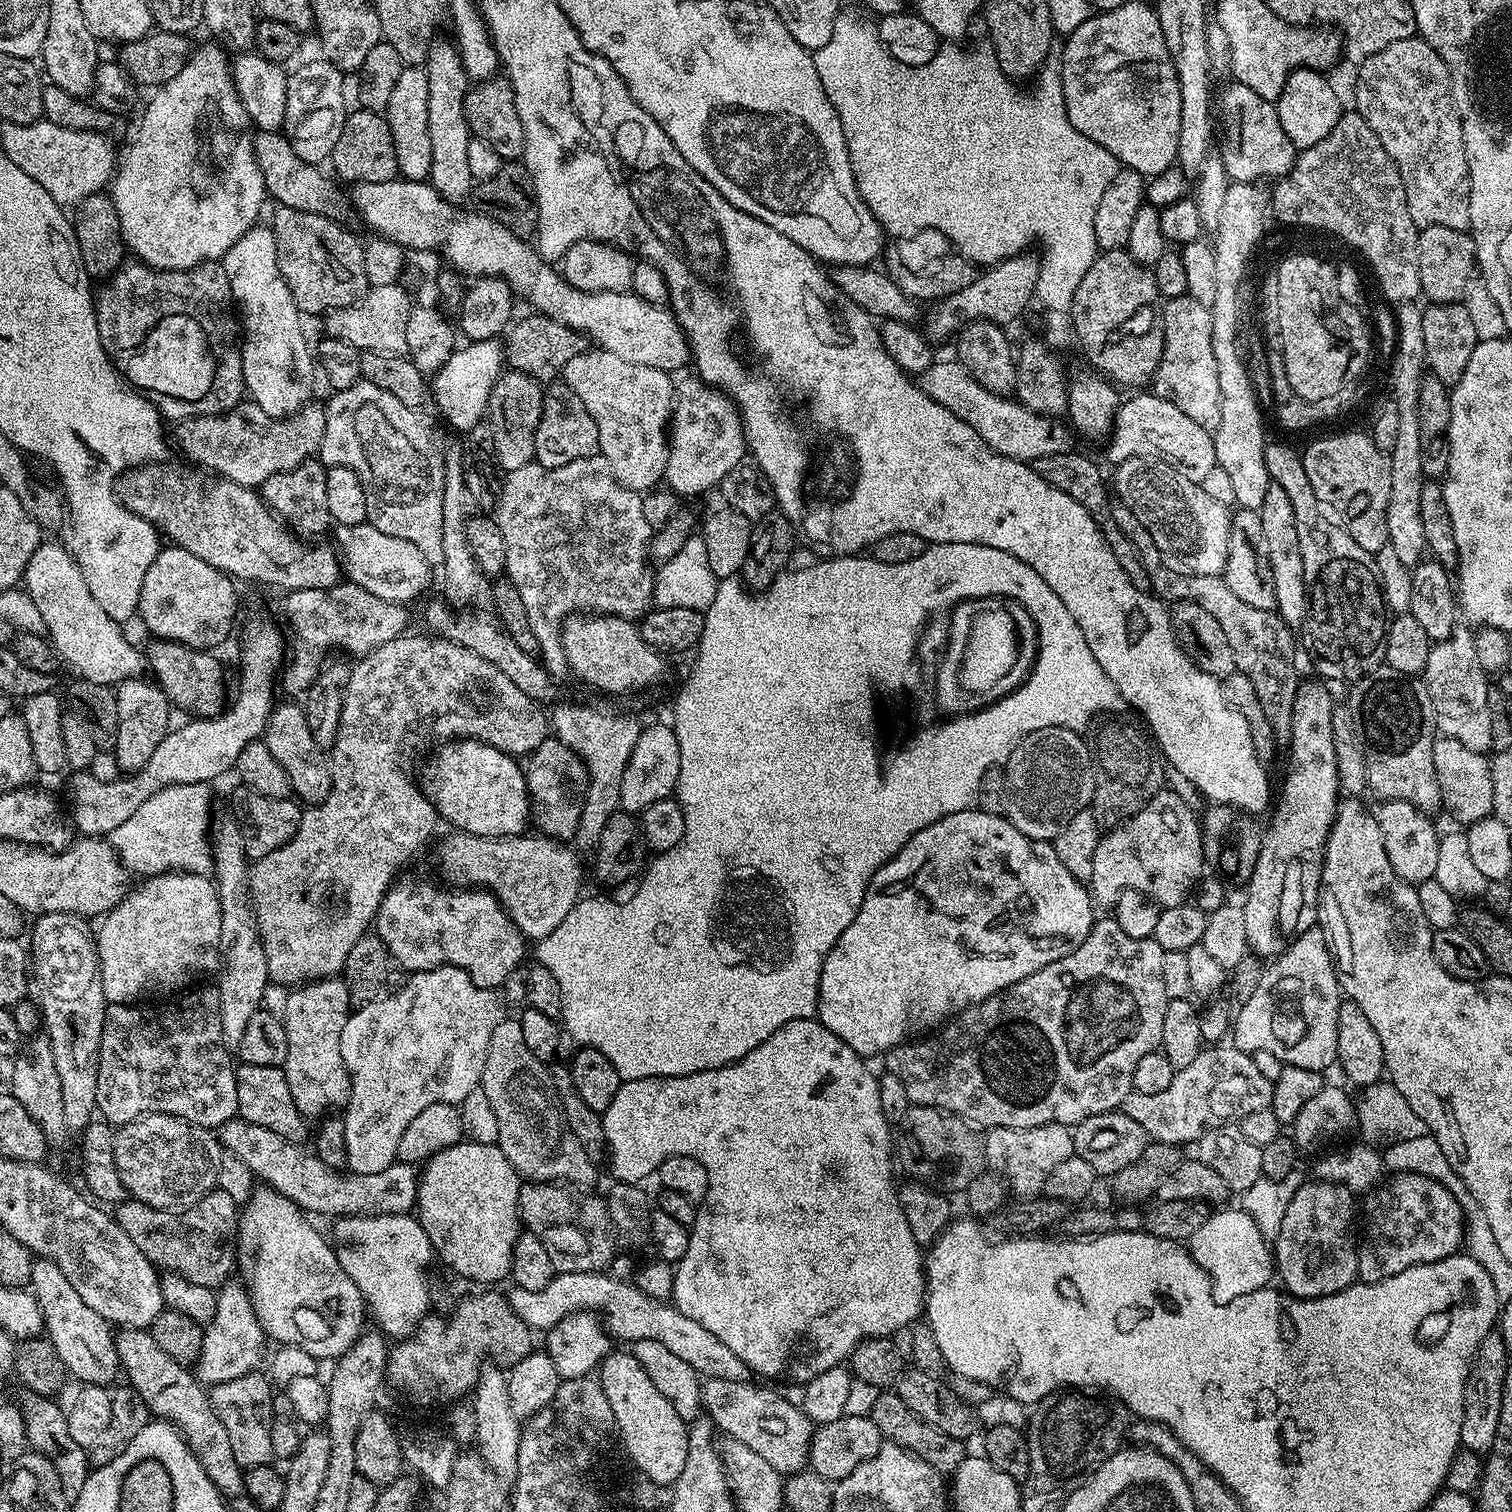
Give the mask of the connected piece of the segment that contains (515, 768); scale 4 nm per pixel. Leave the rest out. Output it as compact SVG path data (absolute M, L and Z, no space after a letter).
M463 738L445 743L440 750L424 768L422 787L441 821L449 820L455 831L475 836L519 836L529 827L530 797L517 757L507 756L483 740Z

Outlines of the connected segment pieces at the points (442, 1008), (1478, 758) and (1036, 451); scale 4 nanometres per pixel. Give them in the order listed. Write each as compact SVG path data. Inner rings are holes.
M447 964L441 968L411 973L392 995L384 996L381 1000L372 1000L369 1004L361 1004L349 1015L346 1026L342 1026L342 1062L350 1078L350 1098L342 1112L346 1136L346 1168L349 1173L378 1174L378 1170L386 1170L386 1166L397 1163L398 1142L402 1142L402 1134L406 1126L410 1126L410 1122L418 1118L421 1110L426 1110L426 1106L434 1106L434 1102L446 1102L460 1106L472 1091L480 1088L482 1070L490 1046L490 1034L494 1034L494 1026L502 1019L496 995L493 989L483 988L474 983L470 974Z
M1440 736L1434 742L1434 774L1438 778L1440 803L1460 826L1478 822L1492 815L1494 806L1494 778L1489 757L1478 750L1470 750L1449 736Z
M955 358L944 360L941 364L940 361L932 363L930 370L918 377L918 383L926 395L938 402L938 406L962 418L962 422L973 428L978 438L982 438L982 442L986 442L999 456L1031 462L1050 454L1067 452L1073 447L1073 433L1067 427L1064 429L1053 417L1034 414L1015 398L986 390L974 382L974 378L970 378L970 374Z

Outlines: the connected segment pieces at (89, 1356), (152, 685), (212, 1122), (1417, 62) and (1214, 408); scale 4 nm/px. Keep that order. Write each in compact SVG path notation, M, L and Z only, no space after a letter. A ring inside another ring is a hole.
M33 1259L30 1288L40 1303L40 1309L44 1311L46 1339L54 1346L54 1350L58 1350L58 1358L62 1358L69 1377L82 1384L115 1385L116 1375L119 1377L122 1369L116 1353L113 1325L94 1314L94 1310L82 1302L78 1290L70 1286L66 1274L58 1270L53 1260Z
M133 678L115 685L118 702L118 738L114 751L121 773L124 774L140 772L142 766L150 762L154 750L158 750L162 738L166 738L170 731L168 725L170 705L166 694L159 684L151 679L148 679L149 681L144 679Z
M216 986L200 987L193 987L167 1002L157 1003L160 1004L157 1008L144 1008L148 1006L136 1004L109 1004L104 1014L96 1095L99 1115L107 1123L123 1126L134 1122L140 1116L147 1116L150 1112L161 1112L203 1128L216 1130L226 1121L237 1119L236 1068L234 1060L232 1064L228 1057L230 1052L222 1034L220 990Z
M1419 35L1410 38L1402 38L1398 42L1390 42L1386 50L1378 50L1370 58L1366 58L1364 63L1359 65L1356 76L1356 104L1355 111L1360 113L1362 118L1378 134L1386 154L1396 163L1396 169L1402 174L1402 182L1406 190L1406 206L1410 206L1410 218L1414 218L1417 229L1429 228L1430 226L1450 226L1450 230L1468 232L1470 229L1470 174L1468 173L1468 163L1466 162L1466 146L1462 142L1462 122L1460 113L1456 111L1456 106L1452 98L1452 71L1448 69L1448 63L1440 57L1438 50L1430 46L1426 41L1421 40Z
M1179 296L1162 304L1164 345L1158 370L1150 381L1151 391L1166 402L1174 402L1186 418L1198 422L1207 432L1215 433L1222 418L1222 402L1218 390L1218 361L1214 359L1212 310L1202 306L1193 296Z

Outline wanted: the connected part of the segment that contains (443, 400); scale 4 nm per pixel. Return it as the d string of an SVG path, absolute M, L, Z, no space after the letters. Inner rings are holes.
M499 339L473 340L457 347L451 358L434 373L430 380L430 396L433 401L436 399L436 408L450 427L467 434L485 419L490 390L504 363L504 349Z

